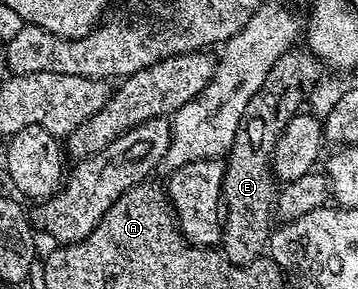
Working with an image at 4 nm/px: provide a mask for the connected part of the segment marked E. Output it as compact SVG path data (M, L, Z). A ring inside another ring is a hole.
M305 48L289 49L268 71L264 87L256 91L252 103L242 120L236 139L232 143L222 171L222 244L220 251L234 265L247 265L260 259L267 252L270 244L272 224L276 217L276 202L280 192L276 184L272 162L274 148L288 123L303 108L310 88L324 72L317 57Z

